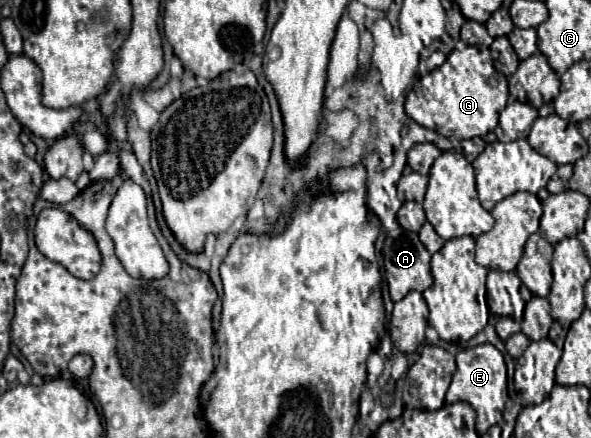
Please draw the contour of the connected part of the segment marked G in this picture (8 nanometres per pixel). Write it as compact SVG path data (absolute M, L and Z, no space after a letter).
M458 41L441 67L421 75L405 99L405 113L431 131L455 139L485 137L497 127L499 113L507 106L507 77L495 67L489 48Z

